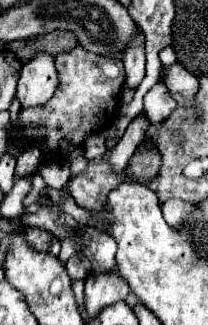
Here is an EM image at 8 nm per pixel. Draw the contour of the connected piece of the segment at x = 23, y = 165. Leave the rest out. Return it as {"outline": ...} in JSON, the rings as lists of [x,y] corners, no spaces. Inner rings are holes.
{"outline":[[[35,146],[27,148],[27,150],[17,158],[17,178],[21,178],[19,174],[25,174],[25,172],[31,174],[31,172],[35,172],[41,162],[43,162],[43,160],[41,160],[39,148],[35,148]]]}

